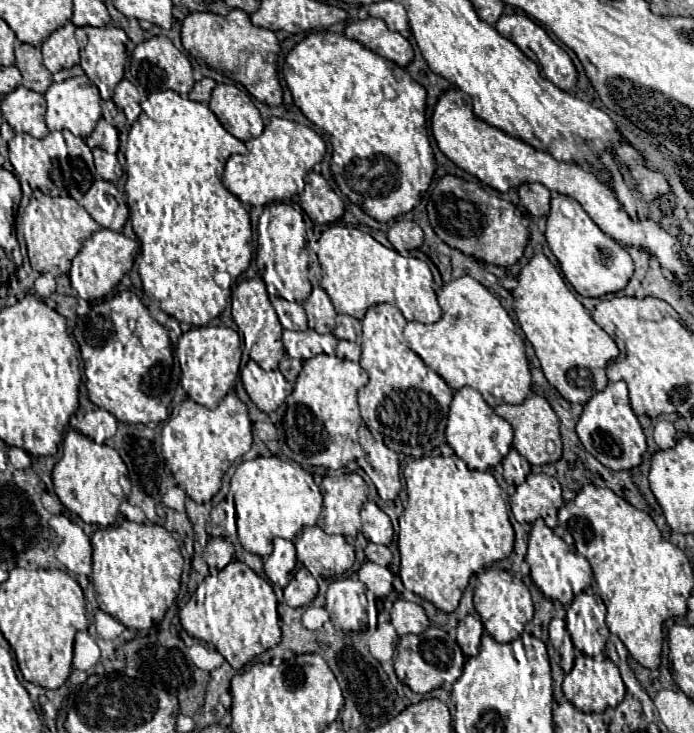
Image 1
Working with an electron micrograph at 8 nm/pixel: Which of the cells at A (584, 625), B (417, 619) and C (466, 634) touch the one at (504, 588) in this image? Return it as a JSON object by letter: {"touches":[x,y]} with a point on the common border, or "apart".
{"A":"apart","B":"apart","C":{"touches":[481,621]}}

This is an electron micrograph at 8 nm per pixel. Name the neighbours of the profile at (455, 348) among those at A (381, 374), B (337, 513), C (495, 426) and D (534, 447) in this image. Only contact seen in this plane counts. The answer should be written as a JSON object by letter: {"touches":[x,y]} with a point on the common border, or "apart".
{"A":{"touches":[424,361]},"B":"apart","C":{"touches":[478,392]},"D":{"touches":[512,404]}}

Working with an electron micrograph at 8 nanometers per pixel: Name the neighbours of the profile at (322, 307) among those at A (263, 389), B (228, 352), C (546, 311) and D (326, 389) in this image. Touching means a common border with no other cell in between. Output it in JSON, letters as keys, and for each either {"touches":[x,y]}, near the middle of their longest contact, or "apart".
{"A":"apart","B":"apart","C":"apart","D":"apart"}

